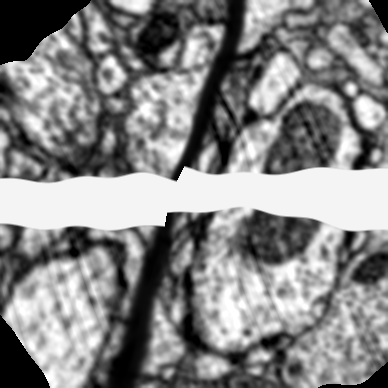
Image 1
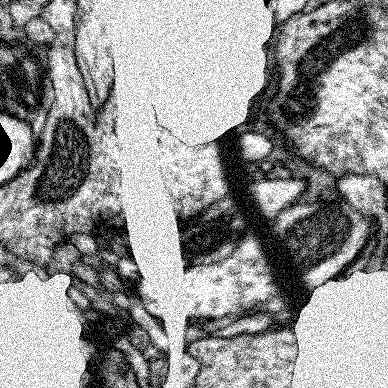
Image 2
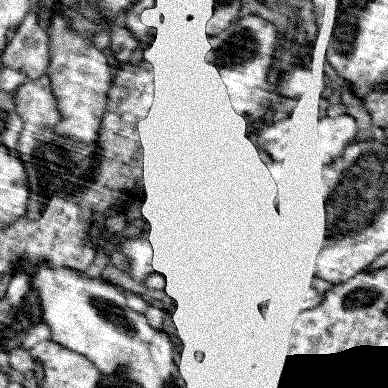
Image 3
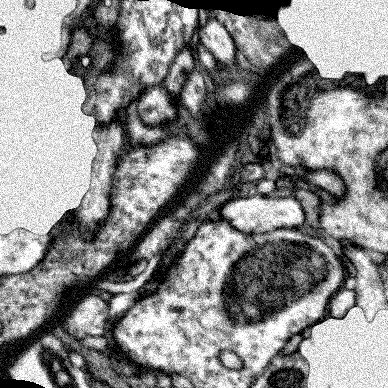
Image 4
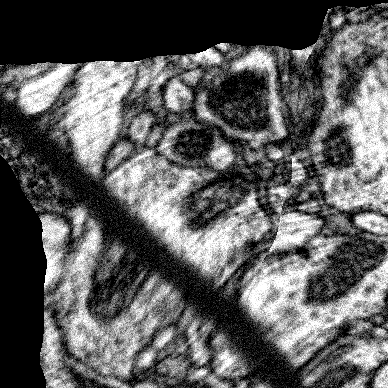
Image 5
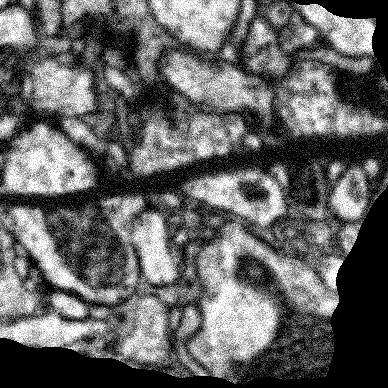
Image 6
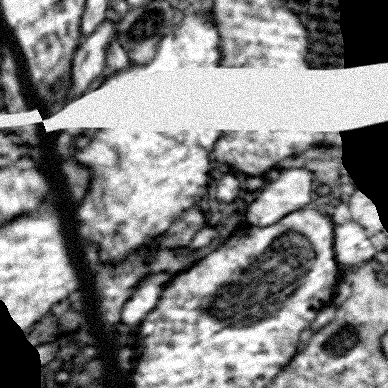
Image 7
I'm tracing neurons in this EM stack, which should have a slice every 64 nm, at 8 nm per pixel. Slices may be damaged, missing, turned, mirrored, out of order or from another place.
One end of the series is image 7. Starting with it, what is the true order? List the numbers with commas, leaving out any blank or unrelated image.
7, 1, 6, 4, 3, 2, 5

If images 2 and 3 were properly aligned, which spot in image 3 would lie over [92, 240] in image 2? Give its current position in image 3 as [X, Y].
[129, 224]

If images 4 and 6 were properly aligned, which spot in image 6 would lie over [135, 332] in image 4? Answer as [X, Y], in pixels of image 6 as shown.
[44, 144]

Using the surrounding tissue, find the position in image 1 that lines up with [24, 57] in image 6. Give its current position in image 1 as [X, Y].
[155, 385]

